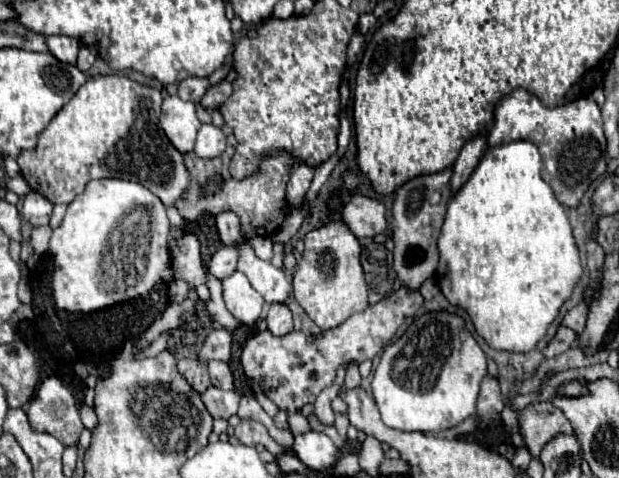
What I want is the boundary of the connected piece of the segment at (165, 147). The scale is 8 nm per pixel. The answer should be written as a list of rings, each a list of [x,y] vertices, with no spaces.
[[[92,76],[38,134],[36,148],[20,152],[20,174],[32,190],[46,196],[52,204],[70,204],[76,194],[82,194],[86,190],[86,184],[90,180],[122,178],[146,186],[164,202],[164,206],[174,206],[174,200],[184,196],[186,192],[188,172],[182,154],[170,144],[166,134],[158,126],[160,106],[162,94],[154,88],[142,86],[126,76]]]

